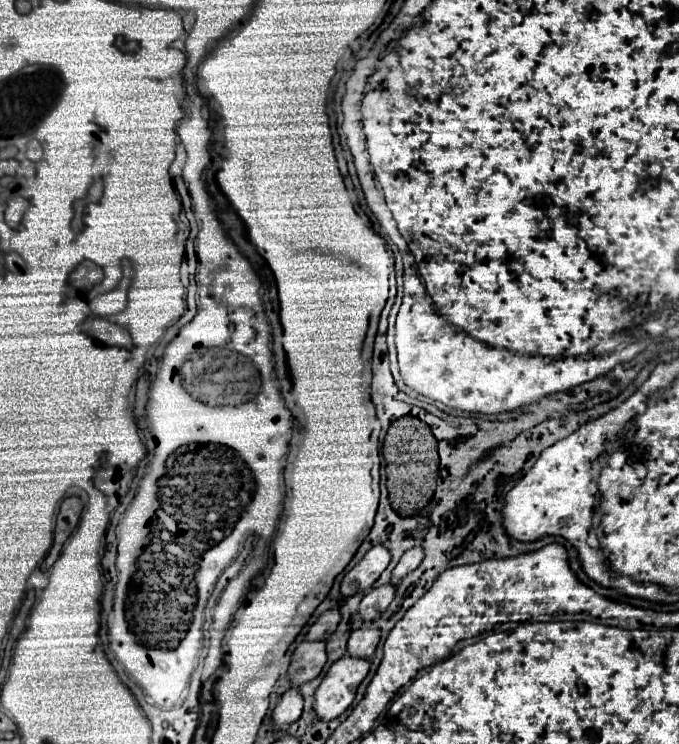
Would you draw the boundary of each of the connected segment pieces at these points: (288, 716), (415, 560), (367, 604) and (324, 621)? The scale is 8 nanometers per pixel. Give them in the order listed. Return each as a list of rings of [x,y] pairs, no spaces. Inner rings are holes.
[[[292,686],[288,692],[284,692],[284,696],[280,698],[276,710],[274,710],[274,726],[276,728],[288,728],[290,724],[294,724],[304,708],[304,700],[300,694],[300,688]]]
[[[410,548],[410,550],[400,558],[400,562],[396,564],[396,568],[394,568],[394,572],[392,572],[392,582],[398,584],[410,570],[414,570],[414,568],[420,564],[422,558],[424,558],[424,554],[420,554],[420,552],[416,552],[414,548]]]
[[[392,582],[390,584],[384,584],[384,586],[378,586],[378,588],[372,588],[370,592],[366,592],[364,600],[360,602],[360,614],[364,618],[364,624],[370,624],[374,618],[378,618],[386,608],[388,604],[394,600],[394,594],[396,594],[396,588]],[[382,590],[388,590],[382,592]]]
[[[332,608],[328,612],[324,612],[308,630],[306,634],[306,640],[326,640],[338,626],[340,622],[340,610],[338,608]]]

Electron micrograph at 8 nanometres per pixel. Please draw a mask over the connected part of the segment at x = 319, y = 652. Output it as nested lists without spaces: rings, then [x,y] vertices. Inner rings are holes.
[[[302,642],[292,656],[288,670],[290,682],[300,686],[314,680],[326,664],[326,642]]]

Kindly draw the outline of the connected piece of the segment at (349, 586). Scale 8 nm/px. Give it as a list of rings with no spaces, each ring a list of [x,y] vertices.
[[[372,546],[366,552],[366,556],[342,578],[340,584],[342,596],[354,596],[358,592],[370,590],[388,564],[390,564],[390,550],[386,550],[384,546]]]

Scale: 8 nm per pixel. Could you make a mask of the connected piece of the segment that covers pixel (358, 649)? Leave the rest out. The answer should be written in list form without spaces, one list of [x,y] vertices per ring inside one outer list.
[[[358,628],[350,634],[348,640],[348,654],[360,656],[360,658],[372,658],[376,652],[376,646],[380,642],[380,632],[378,630],[368,630],[368,628]]]

